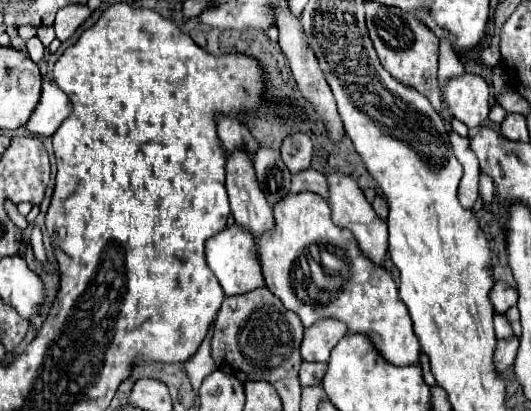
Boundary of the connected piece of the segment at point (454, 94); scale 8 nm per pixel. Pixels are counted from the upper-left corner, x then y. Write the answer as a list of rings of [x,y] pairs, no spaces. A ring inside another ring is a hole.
[[[463,74],[449,80],[443,100],[457,120],[467,128],[477,128],[489,114],[489,84],[479,74]]]

